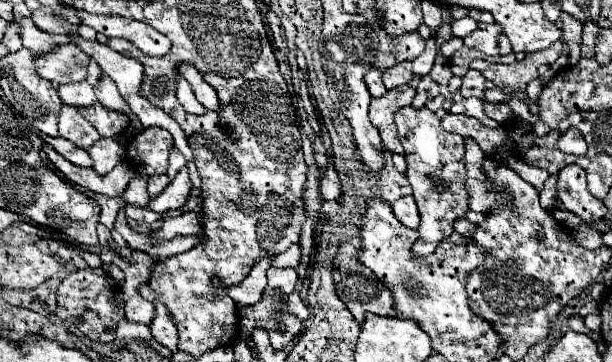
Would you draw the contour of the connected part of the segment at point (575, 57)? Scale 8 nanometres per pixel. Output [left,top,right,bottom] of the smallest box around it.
[561,16,583,66]

